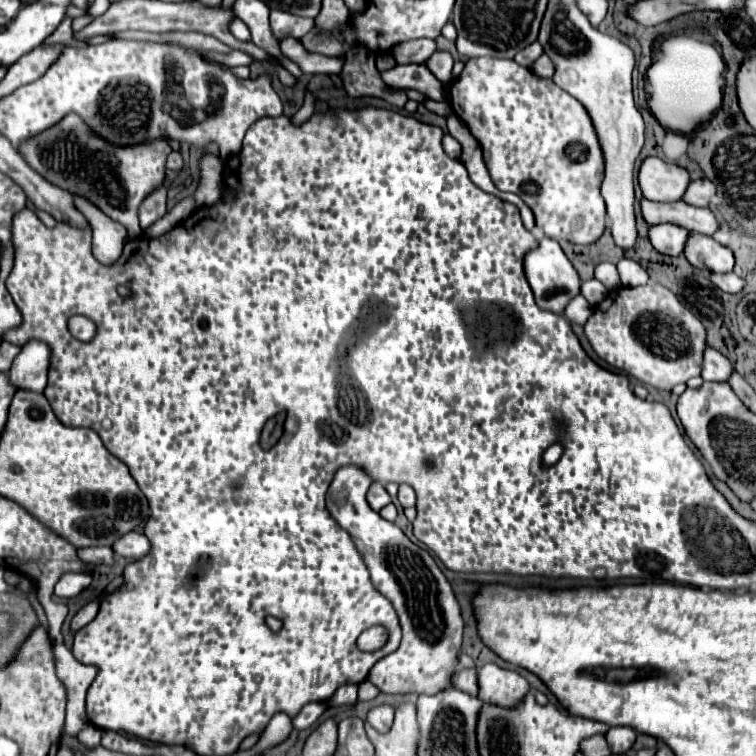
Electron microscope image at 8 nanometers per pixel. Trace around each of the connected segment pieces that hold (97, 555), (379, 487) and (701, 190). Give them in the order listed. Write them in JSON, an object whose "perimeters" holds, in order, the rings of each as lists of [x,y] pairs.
{"perimeters":[[[[83,548],[77,554],[81,554],[81,560],[89,564],[107,564],[111,566],[115,562],[115,552],[113,548]]],[[[373,482],[373,486],[371,486],[369,492],[367,492],[367,502],[369,502],[369,506],[371,506],[375,512],[379,512],[383,506],[387,506],[387,504],[391,502],[391,498],[389,498],[387,490],[383,488],[383,484]]],[[[693,180],[693,184],[689,184],[689,192],[685,192],[685,202],[693,206],[709,206],[709,200],[715,196],[715,192],[717,186],[711,180]]]]}

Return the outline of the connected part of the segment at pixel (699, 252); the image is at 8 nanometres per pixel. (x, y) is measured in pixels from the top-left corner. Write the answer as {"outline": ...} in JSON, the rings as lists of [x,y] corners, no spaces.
{"outline":[[[689,234],[687,246],[685,246],[685,258],[695,268],[707,268],[715,274],[729,274],[735,266],[735,256],[729,248],[721,246],[709,236],[701,234]]]}

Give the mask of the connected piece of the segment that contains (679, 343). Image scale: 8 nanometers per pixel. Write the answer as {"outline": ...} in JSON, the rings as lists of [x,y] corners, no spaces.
{"outline":[[[649,282],[637,288],[617,288],[609,292],[609,296],[599,302],[585,324],[585,336],[591,342],[593,350],[601,360],[611,364],[613,368],[637,378],[645,386],[653,386],[657,390],[671,390],[679,382],[687,382],[693,376],[701,374],[701,358],[705,350],[705,328],[703,324],[669,292],[665,286]]]}

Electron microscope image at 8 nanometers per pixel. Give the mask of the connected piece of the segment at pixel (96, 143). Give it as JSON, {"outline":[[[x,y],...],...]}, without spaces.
{"outline":[[[73,114],[65,116],[61,124],[55,124],[49,132],[43,132],[37,140],[29,140],[29,144],[21,148],[25,162],[33,170],[41,172],[45,180],[67,192],[81,192],[81,196],[89,196],[105,214],[125,224],[129,240],[141,236],[137,210],[153,190],[163,186],[165,162],[171,152],[171,146],[161,140],[157,144],[141,144],[137,148],[109,148],[109,144],[101,144],[97,136],[89,136],[89,128],[85,128],[79,116]]]}

